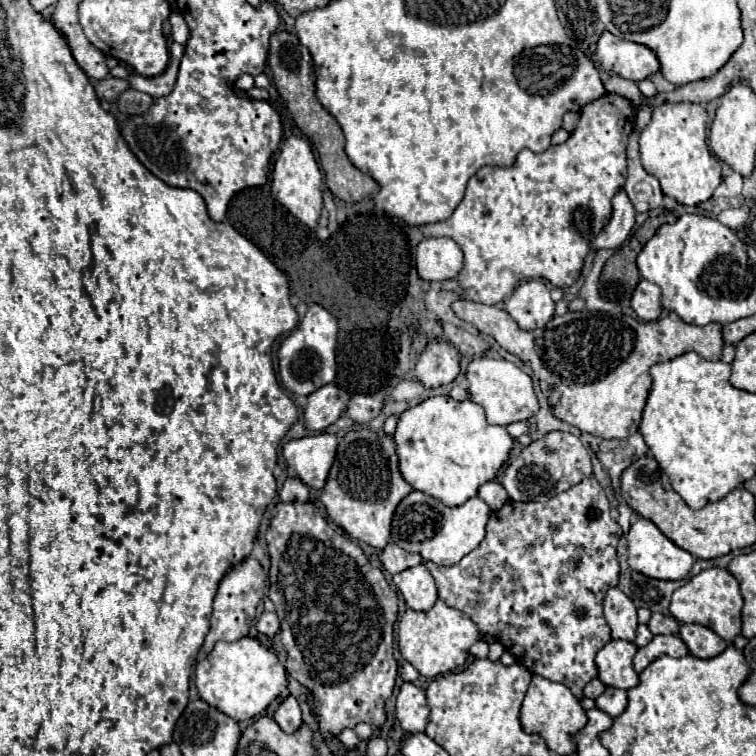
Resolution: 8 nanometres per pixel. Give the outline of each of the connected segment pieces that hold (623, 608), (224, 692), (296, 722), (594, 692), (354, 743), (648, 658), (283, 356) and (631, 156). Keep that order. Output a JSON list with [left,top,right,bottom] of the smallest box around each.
[[604,588,638,642],[194,636,288,722],[274,696,302,732],[584,678,606,700],[340,730,360,750],[634,634,688,674],[280,304,338,394],[624,132,664,212]]

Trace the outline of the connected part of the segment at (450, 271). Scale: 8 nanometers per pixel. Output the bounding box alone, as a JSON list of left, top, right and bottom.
[416,238,464,280]

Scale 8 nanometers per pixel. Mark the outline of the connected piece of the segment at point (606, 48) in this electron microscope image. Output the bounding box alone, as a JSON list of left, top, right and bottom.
[596,30,660,82]

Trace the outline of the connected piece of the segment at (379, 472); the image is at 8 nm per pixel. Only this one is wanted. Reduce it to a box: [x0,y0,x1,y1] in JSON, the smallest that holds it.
[320,426,414,550]

